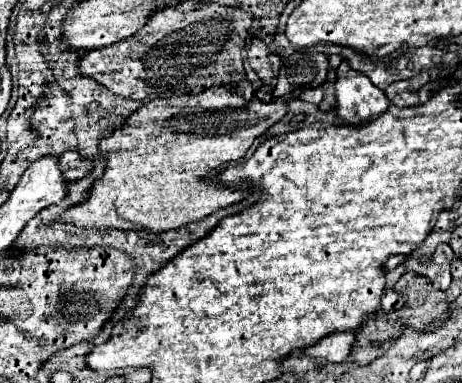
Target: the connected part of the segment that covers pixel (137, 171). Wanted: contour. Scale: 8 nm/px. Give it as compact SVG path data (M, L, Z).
M227 86L207 88L195 96L181 94L165 100L153 100L139 110L135 110L121 128L105 132L99 148L105 158L103 176L95 180L87 198L71 208L67 208L59 220L73 224L83 230L91 228L117 228L117 230L149 230L165 232L179 226L185 226L193 220L205 218L219 208L235 204L245 198L245 190L225 188L217 182L217 174L225 170L231 162L245 156L253 140L267 132L269 126L279 122L287 112L287 106L281 98L273 102L261 102L257 98L243 100L243 96L231 92Z

